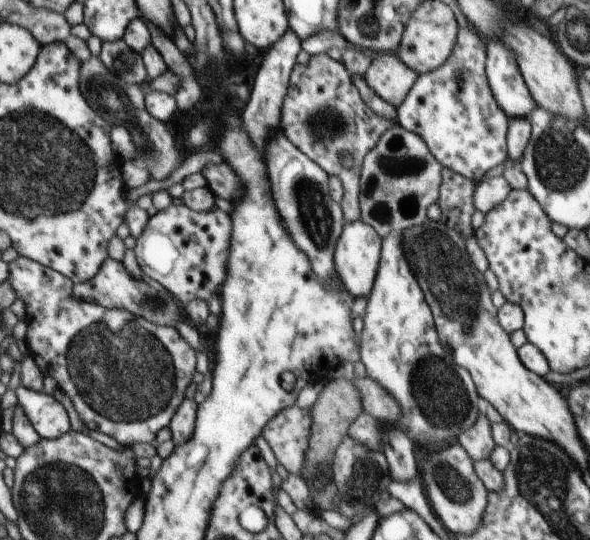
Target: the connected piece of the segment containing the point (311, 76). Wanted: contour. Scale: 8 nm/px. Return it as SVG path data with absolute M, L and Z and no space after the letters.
M327 52L314 55L309 57L309 62L307 65L295 64L292 74L290 75L290 87L288 88L287 95L284 99L284 104L282 107L282 127L280 128L282 133L285 134L291 143L294 143L303 153L307 154L307 157L310 157L321 169L324 169L327 173L327 176L337 176L342 181L344 185L344 199L340 202L340 206L344 211L344 221L347 224L351 222L361 221L361 208L359 205L359 194L360 194L360 171L362 170L362 165L367 153L371 151L371 148L374 148L379 141L379 138L387 131L391 126L395 125L395 122L390 122L384 117L379 117L379 114L376 114L367 104L363 101L359 90L355 85L353 85L352 79L349 72L345 66L337 60L333 60Z

